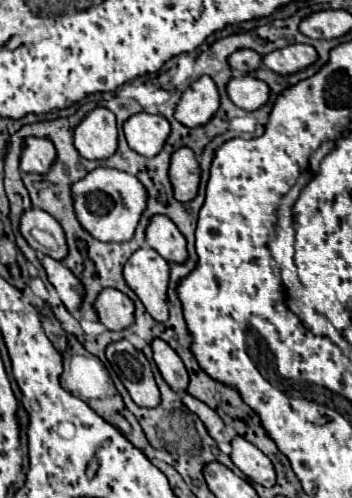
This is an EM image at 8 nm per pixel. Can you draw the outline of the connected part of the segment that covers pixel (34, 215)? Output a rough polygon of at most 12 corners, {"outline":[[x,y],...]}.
{"outline":[[42,209],[22,215],[20,231],[30,247],[66,259],[62,225]]}

